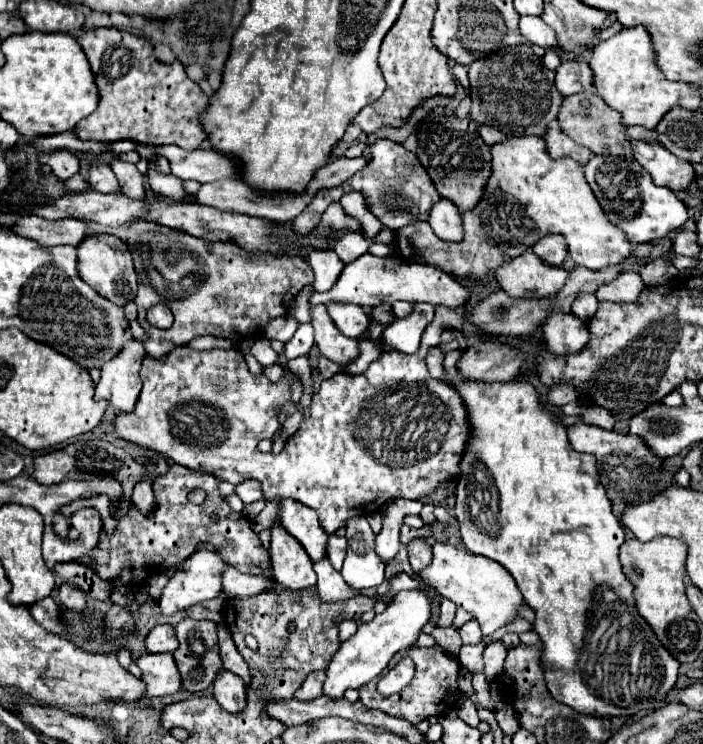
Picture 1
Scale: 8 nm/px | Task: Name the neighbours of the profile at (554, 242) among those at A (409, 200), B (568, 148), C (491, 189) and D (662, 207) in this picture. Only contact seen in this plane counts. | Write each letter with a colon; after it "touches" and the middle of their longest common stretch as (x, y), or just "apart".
A: apart
B: apart
C: touches (560, 234)
D: apart

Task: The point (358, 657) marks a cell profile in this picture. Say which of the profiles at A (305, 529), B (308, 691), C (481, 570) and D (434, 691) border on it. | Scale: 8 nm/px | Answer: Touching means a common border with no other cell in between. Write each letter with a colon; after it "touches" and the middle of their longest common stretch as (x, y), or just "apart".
A: apart
B: touches (323, 682)
C: touches (431, 587)
D: touches (397, 652)

